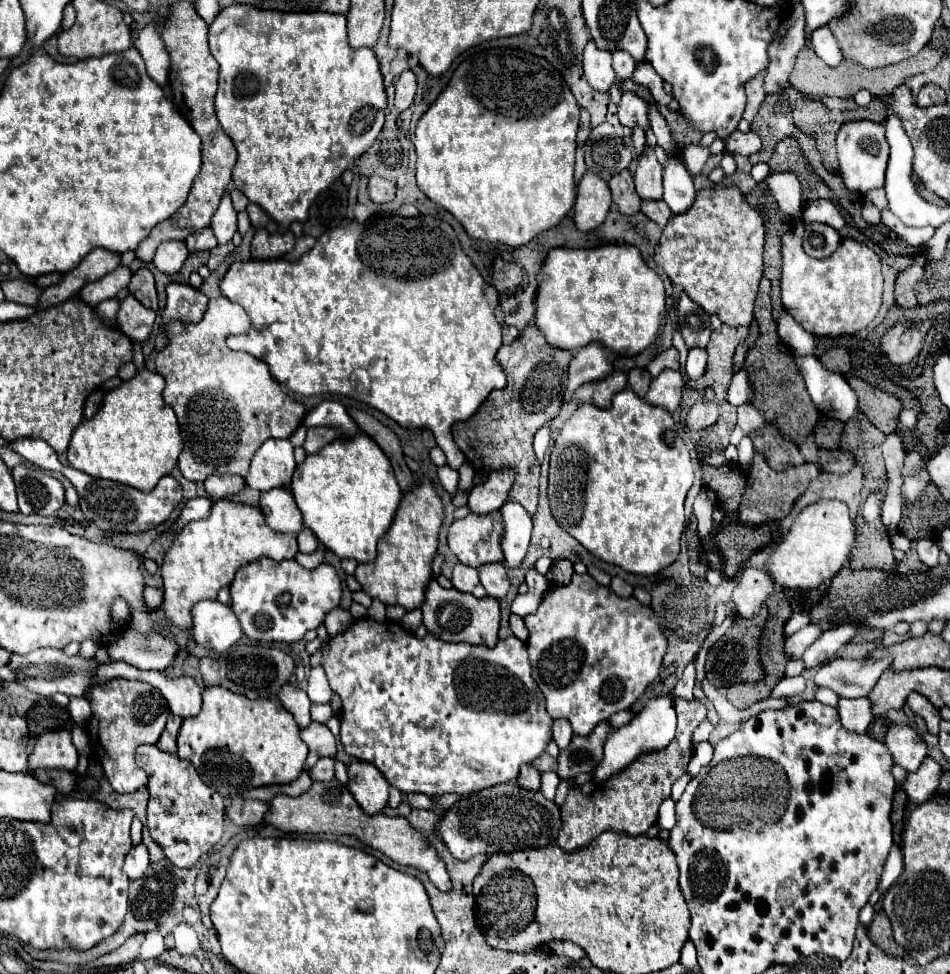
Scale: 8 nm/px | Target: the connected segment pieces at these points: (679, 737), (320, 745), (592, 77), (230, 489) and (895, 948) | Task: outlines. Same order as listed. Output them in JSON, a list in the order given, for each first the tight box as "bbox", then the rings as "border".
[{"bbox":[556,701,706,853],"border":[[[676,701],[674,709],[678,713],[678,729],[674,741],[666,749],[638,757],[622,773],[598,785],[594,795],[590,797],[582,795],[580,789],[570,789],[566,803],[562,805],[564,827],[556,837],[556,843],[564,851],[570,853],[582,849],[606,831],[624,833],[624,835],[628,833],[630,837],[636,837],[646,833],[656,823],[660,803],[670,797],[672,783],[686,773],[686,765],[692,757],[692,733],[706,719],[706,707],[700,701]]]},{"bbox":[302,721,336,767],"border":[[[316,721],[310,723],[310,727],[302,729],[302,739],[310,749],[308,759],[306,759],[308,767],[312,767],[324,755],[328,757],[336,755],[336,739],[324,723],[316,723]]]},{"bbox":[584,41,616,91],"border":[[[588,41],[584,47],[584,77],[596,91],[608,91],[612,81],[616,79],[612,69],[612,55],[608,51],[600,51],[594,41]]]},{"bbox":[204,475,246,501],"border":[[[210,475],[204,481],[204,489],[210,497],[210,501],[220,501],[238,495],[246,487],[244,477],[240,475]]]},{"bbox":[868,911,904,957],"border":[[[878,911],[874,915],[874,921],[868,925],[868,935],[874,941],[874,945],[878,945],[886,955],[890,955],[890,957],[904,955],[904,949],[892,937],[892,925],[890,925],[890,919],[886,917],[886,913]]]}]

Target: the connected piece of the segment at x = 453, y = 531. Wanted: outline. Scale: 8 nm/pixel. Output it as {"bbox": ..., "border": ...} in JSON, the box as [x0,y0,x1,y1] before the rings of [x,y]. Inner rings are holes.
{"bbox":[448,513,504,569],"border":[[[468,513],[464,519],[450,525],[448,547],[460,559],[460,563],[478,569],[486,563],[504,561],[504,553],[500,549],[500,533],[500,513]]]}

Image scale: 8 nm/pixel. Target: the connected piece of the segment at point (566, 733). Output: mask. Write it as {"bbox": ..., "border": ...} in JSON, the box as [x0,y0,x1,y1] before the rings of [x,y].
{"bbox":[554,719,572,749],"border":[[[556,719],[554,721],[554,741],[558,743],[560,749],[566,749],[572,741],[572,727],[570,727],[570,721],[566,719]]]}

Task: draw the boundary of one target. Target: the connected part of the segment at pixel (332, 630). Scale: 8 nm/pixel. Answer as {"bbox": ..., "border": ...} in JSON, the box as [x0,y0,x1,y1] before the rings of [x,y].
{"bbox":[324,607,354,635],"border":[[[338,607],[338,609],[332,609],[330,613],[326,613],[324,625],[326,625],[328,635],[336,635],[336,633],[340,633],[340,631],[348,629],[352,621],[354,621],[354,619],[352,619],[352,615],[350,615],[348,611],[344,611],[344,609],[340,609],[340,607]]]}

